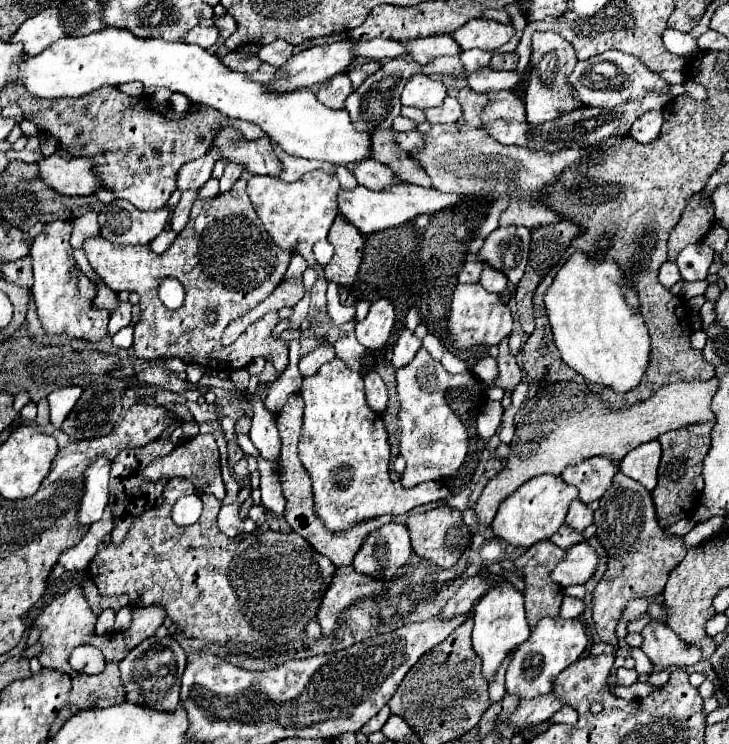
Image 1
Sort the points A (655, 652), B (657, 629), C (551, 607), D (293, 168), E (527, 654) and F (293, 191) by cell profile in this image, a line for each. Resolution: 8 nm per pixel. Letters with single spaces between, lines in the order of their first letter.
A B
C
D
E
F

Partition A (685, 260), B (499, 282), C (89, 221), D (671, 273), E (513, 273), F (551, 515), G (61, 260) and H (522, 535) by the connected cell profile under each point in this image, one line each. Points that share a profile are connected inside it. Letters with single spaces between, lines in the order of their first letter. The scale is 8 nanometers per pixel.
A
B
C
D
E
F H
G

